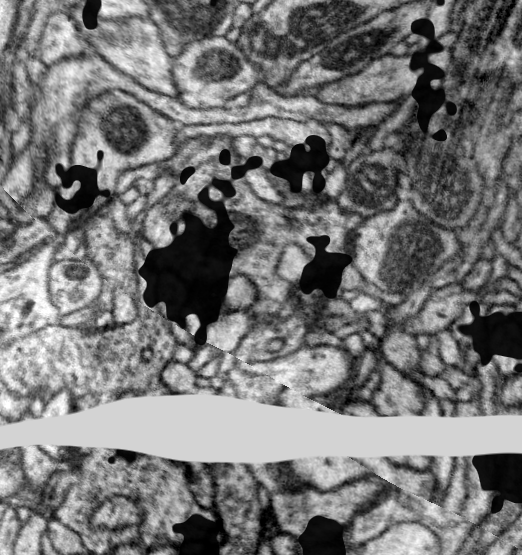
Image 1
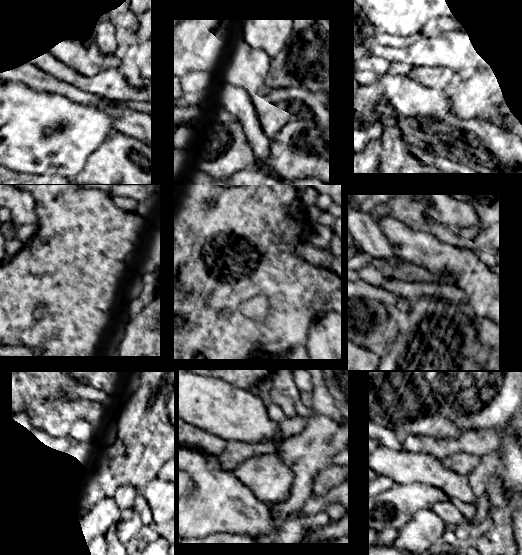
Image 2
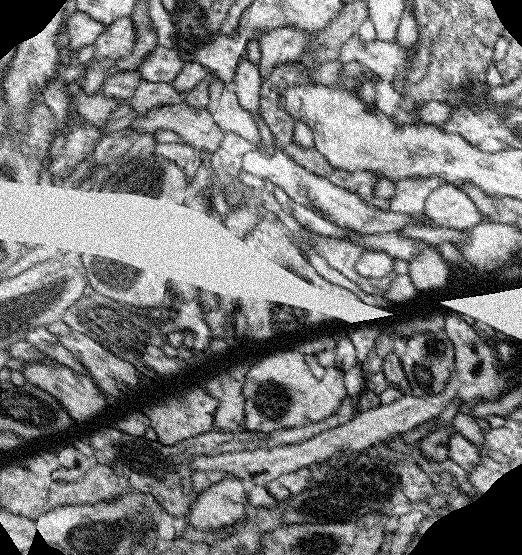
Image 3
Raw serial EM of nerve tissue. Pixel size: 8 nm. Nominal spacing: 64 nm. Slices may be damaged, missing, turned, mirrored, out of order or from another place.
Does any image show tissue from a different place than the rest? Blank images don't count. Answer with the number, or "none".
none

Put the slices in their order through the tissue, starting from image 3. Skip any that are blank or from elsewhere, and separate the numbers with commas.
3, 1, 2

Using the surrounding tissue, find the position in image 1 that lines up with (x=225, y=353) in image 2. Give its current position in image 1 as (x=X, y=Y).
(x=292, y=318)

